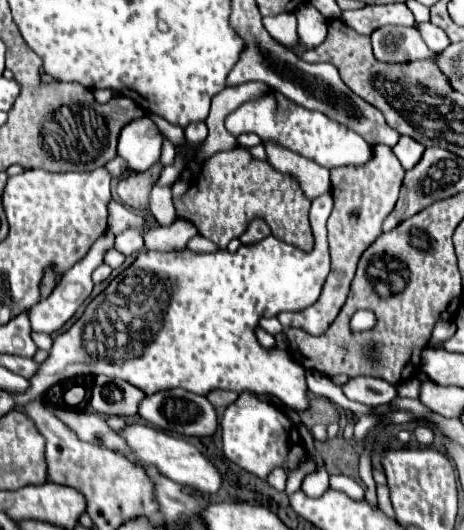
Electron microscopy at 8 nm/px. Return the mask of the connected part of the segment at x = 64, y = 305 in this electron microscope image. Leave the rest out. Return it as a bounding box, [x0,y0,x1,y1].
[29,230,115,332]

